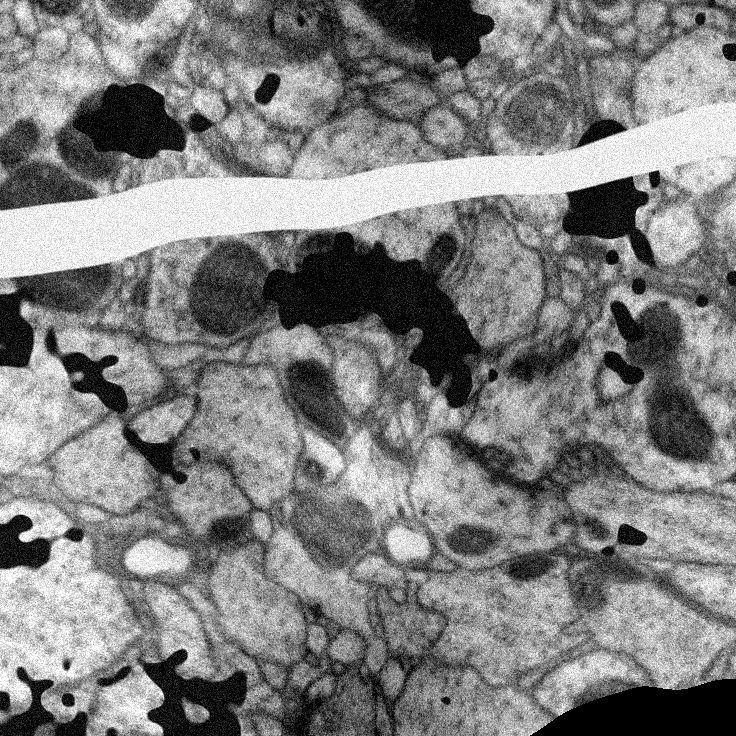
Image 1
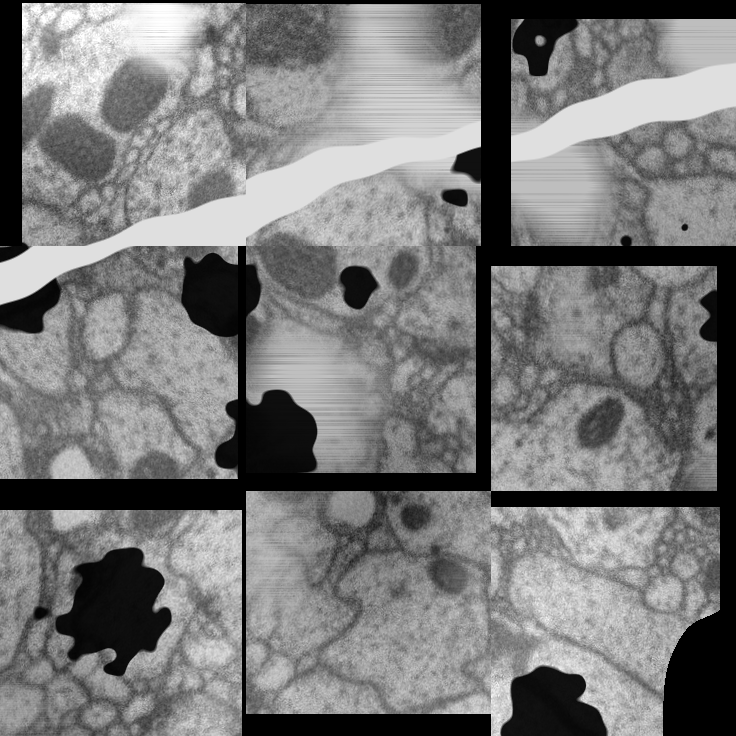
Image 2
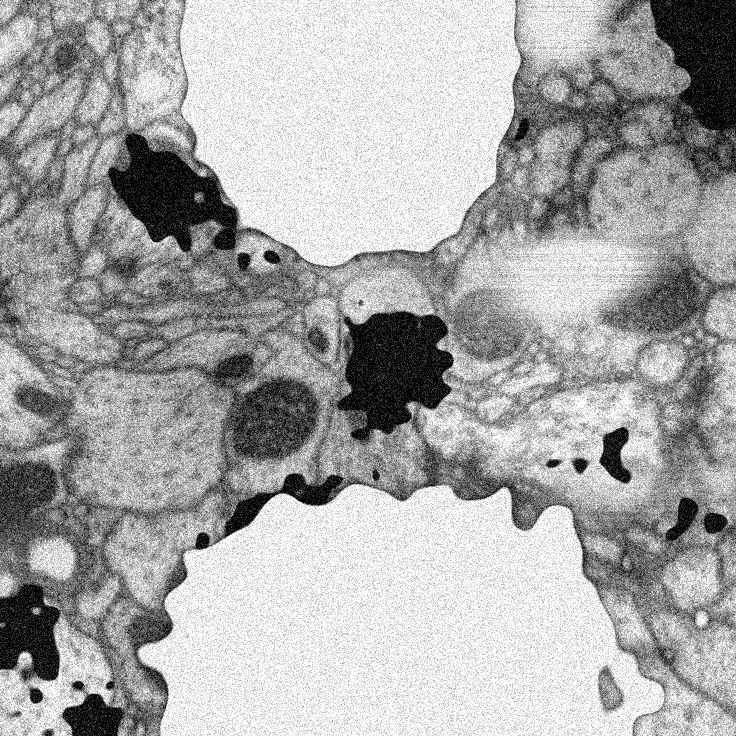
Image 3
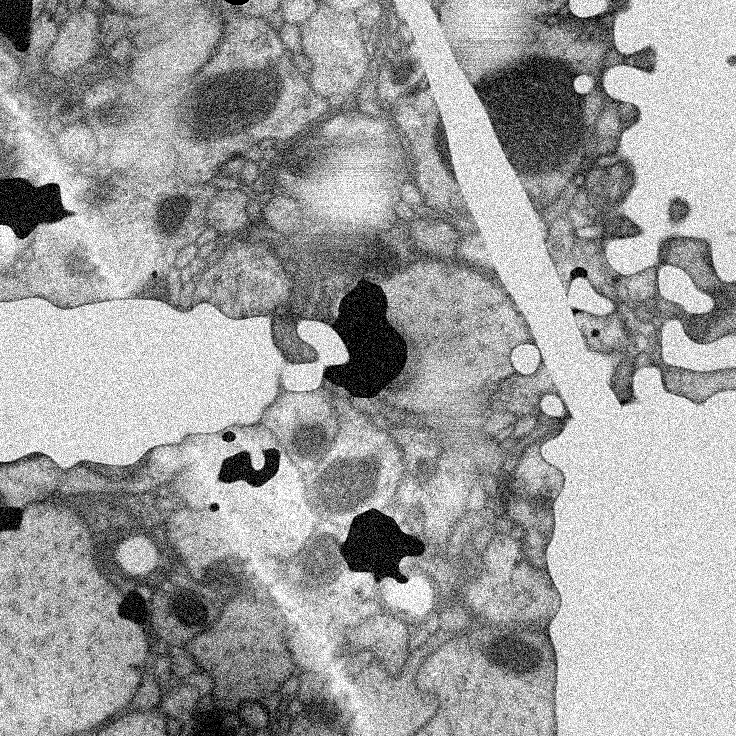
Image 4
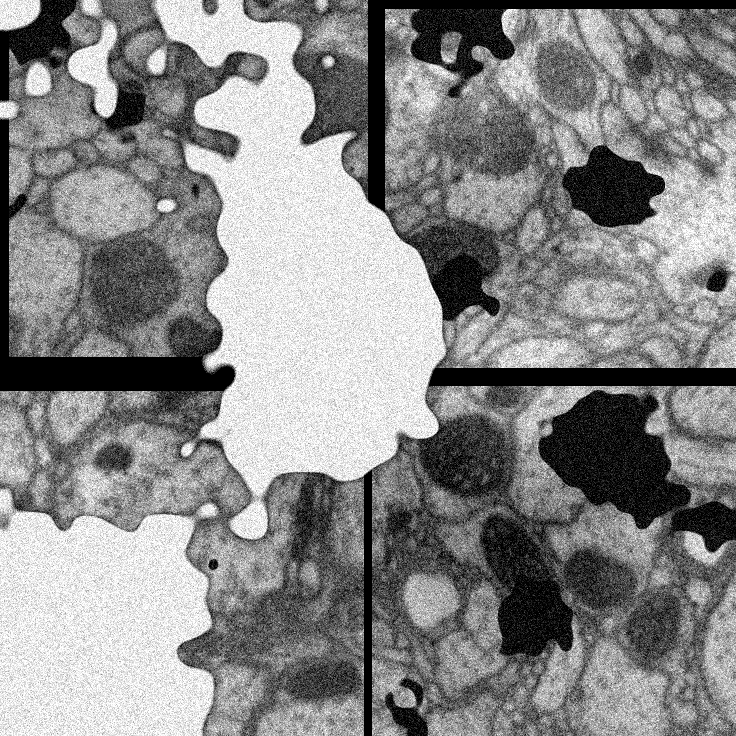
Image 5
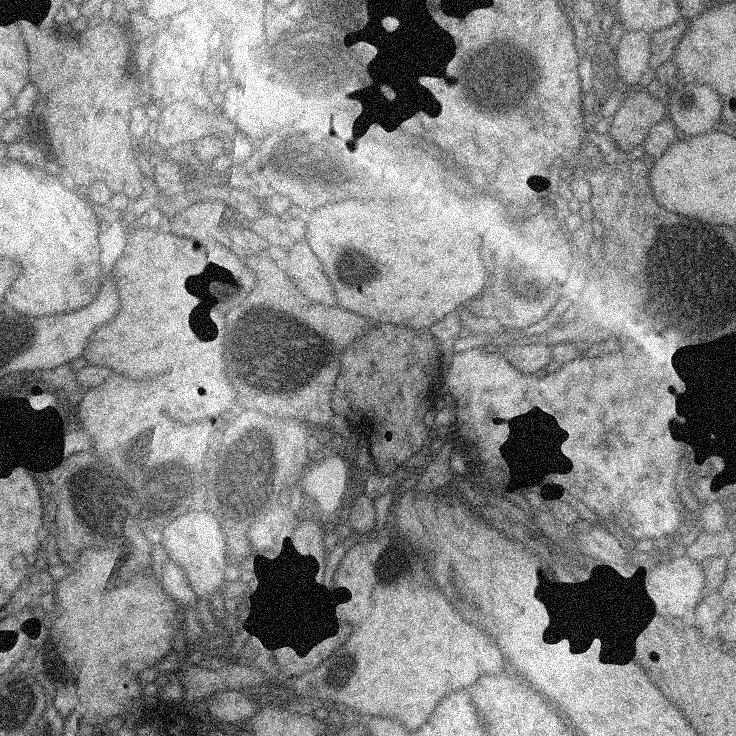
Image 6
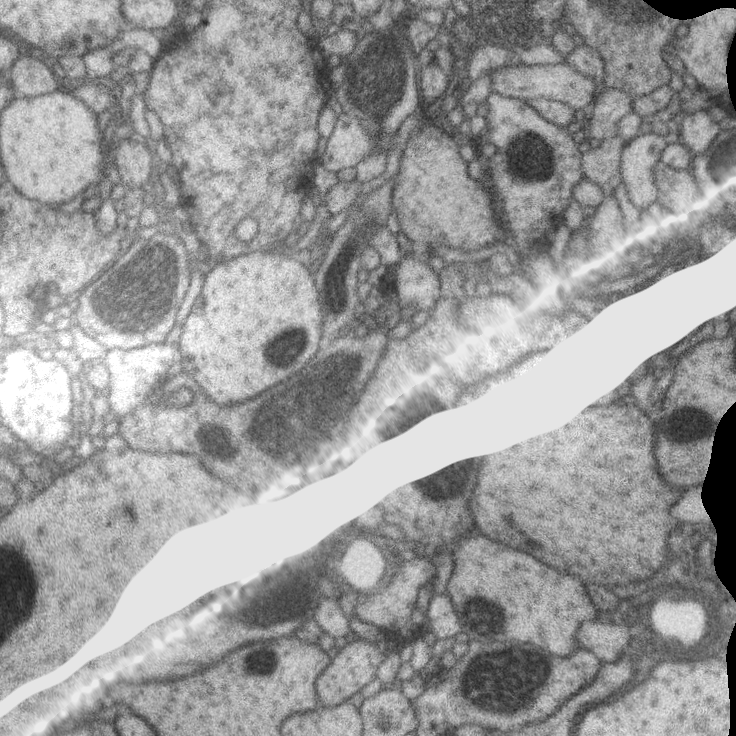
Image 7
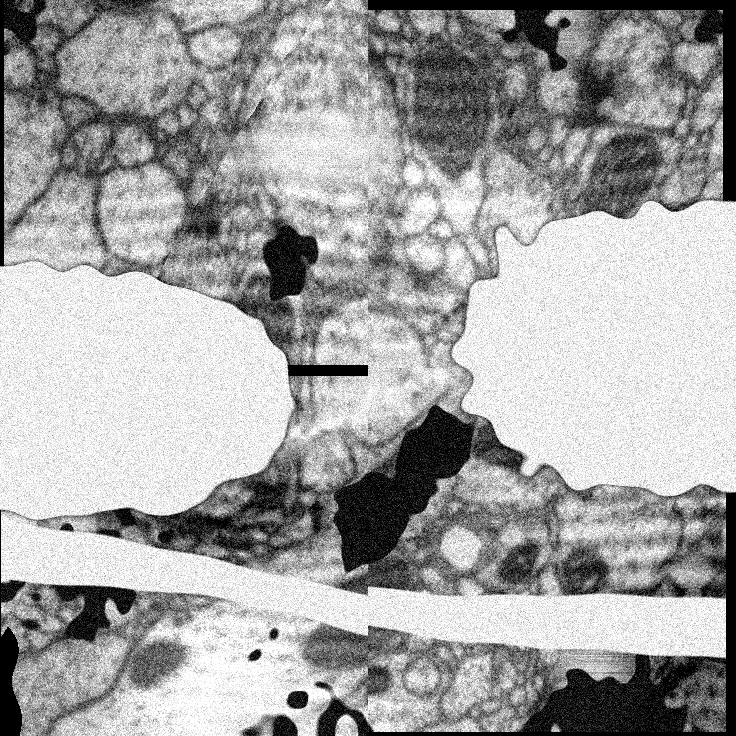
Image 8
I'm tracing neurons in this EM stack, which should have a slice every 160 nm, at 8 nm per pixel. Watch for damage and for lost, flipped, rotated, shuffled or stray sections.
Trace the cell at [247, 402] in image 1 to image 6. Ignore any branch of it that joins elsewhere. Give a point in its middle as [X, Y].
[172, 303]

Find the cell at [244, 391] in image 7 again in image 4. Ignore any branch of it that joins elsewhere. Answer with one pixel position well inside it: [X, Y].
[435, 337]

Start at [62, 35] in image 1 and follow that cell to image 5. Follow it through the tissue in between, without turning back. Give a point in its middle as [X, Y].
[631, 102]

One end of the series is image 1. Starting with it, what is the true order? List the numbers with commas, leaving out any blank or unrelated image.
1, 2, 4, 5, 6, 3, 8, 7

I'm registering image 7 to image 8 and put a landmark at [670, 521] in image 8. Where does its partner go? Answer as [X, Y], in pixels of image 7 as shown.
[569, 588]

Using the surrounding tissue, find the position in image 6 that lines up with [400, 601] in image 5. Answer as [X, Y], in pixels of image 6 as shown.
[361, 487]

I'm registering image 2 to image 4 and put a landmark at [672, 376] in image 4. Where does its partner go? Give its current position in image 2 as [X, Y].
[521, 379]

